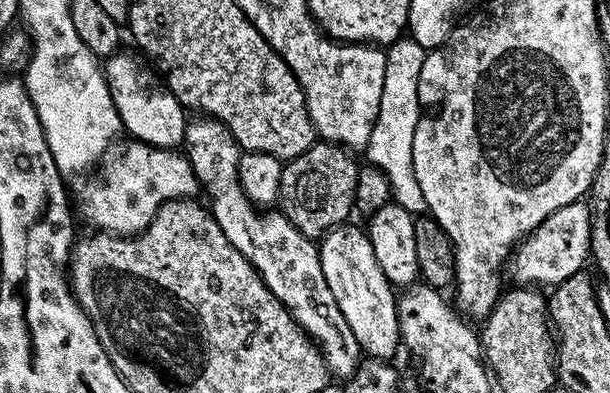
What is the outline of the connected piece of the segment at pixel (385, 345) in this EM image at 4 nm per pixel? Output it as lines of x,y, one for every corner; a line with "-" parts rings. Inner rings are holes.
350,225
335,226
320,240
318,251
320,264
324,268
324,280
328,280
328,288
332,288
336,304
340,304
344,320
348,320
348,328
352,328
352,336
356,336
359,351
372,358
390,360
402,340
396,290
385,278
376,260
367,231
362,226

